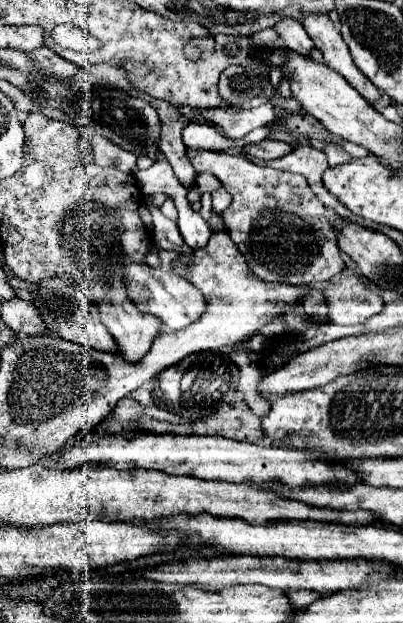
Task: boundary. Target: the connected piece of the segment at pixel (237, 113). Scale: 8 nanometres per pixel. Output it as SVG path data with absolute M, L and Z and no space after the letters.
M262 105L252 109L212 107L212 109L198 109L196 113L202 115L206 121L216 123L218 131L228 139L242 139L252 129L268 125L276 119L276 113L268 113L268 111L262 113Z

